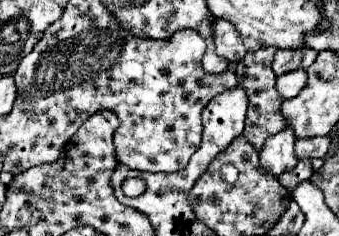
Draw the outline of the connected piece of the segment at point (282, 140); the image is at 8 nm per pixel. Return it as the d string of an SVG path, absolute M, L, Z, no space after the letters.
M285 129L273 137L269 137L259 153L259 161L265 173L271 173L273 177L291 171L297 165L297 157L293 153L295 135L291 129Z

